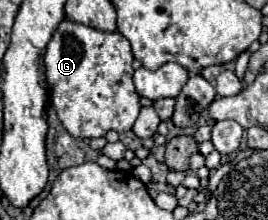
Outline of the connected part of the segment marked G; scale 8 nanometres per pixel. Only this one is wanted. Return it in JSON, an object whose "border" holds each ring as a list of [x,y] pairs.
{"border":[[[64,19],[56,27],[44,55],[46,83],[50,89],[50,103],[54,105],[58,119],[62,121],[62,125],[68,129],[70,135],[92,139],[92,137],[104,137],[110,129],[118,133],[132,129],[140,111],[140,103],[138,103],[140,97],[132,83],[132,75],[134,75],[132,61],[134,57],[130,51],[130,43],[118,31],[106,33],[106,31],[98,31],[94,27],[86,27],[70,19]]]}

